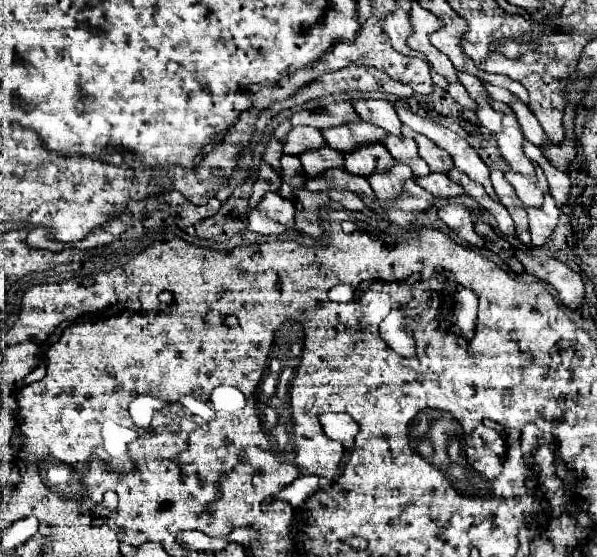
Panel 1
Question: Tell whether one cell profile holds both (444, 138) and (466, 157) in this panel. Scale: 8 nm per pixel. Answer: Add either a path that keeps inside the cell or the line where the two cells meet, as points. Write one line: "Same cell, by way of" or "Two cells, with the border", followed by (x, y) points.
Same cell, by way of (453, 150)

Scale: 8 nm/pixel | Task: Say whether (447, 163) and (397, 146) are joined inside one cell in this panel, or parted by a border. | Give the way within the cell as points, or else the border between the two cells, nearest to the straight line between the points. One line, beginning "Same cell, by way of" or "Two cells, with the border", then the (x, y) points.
Two cells, with the border (402, 137), (415, 140), (418, 146), (419, 156), (422, 156), (427, 161), (427, 164), (429, 165), (429, 168), (432, 170), (432, 172)

